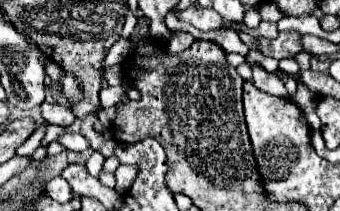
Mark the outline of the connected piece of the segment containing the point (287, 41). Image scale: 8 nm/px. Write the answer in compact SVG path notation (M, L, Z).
M279 32L275 40L265 40L263 37L257 37L259 50L264 56L270 56L281 60L281 58L291 58L297 52L301 52L299 44L299 34L297 32Z

